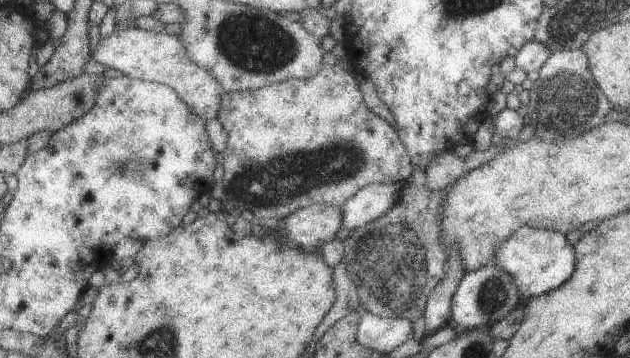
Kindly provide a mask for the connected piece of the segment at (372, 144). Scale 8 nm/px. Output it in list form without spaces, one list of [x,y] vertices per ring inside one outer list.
[[[324,66],[318,75],[305,80],[298,78],[287,79],[285,82],[276,82],[272,85],[257,89],[237,92],[224,92],[221,95],[221,108],[217,117],[228,132],[228,141],[224,155],[224,176],[222,183],[228,199],[227,210],[236,214],[251,214],[253,220],[267,221],[269,219],[282,219],[296,210],[312,204],[336,204],[341,206],[349,197],[356,195],[362,187],[368,184],[407,183],[415,167],[412,165],[408,150],[399,138],[396,128],[386,122],[382,117],[372,112],[362,98],[362,91],[356,82],[355,74],[342,69],[340,66]]]

